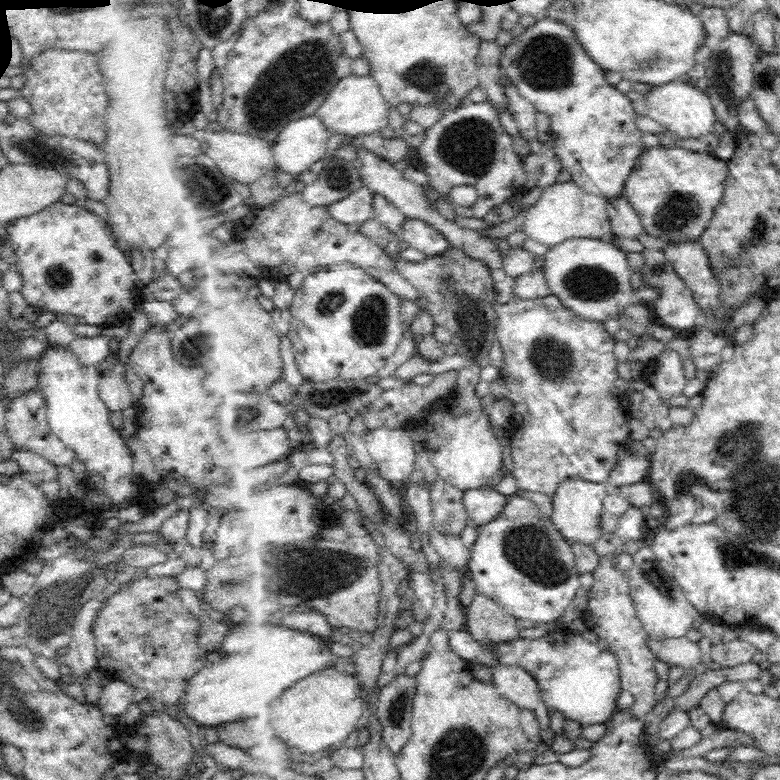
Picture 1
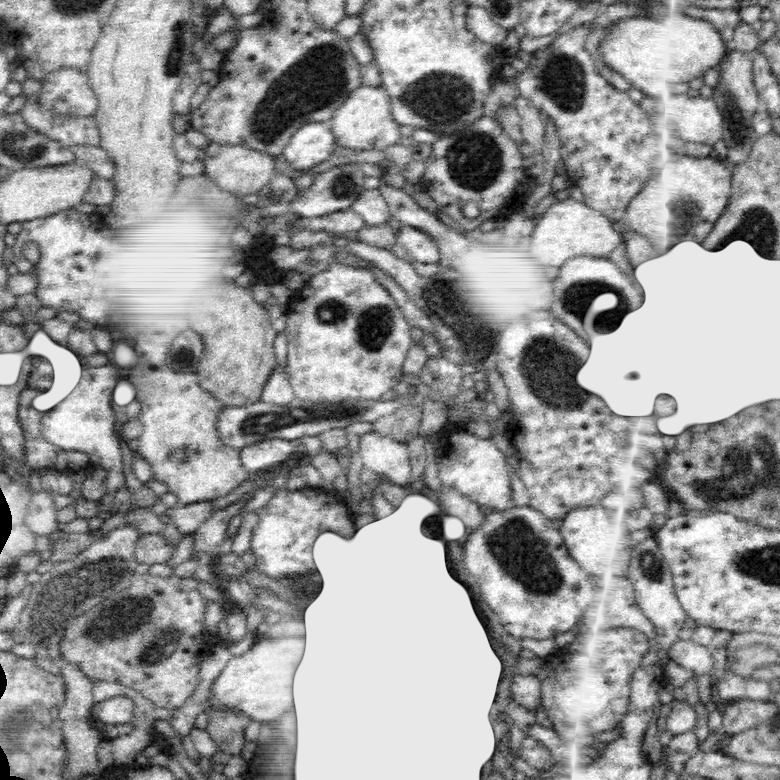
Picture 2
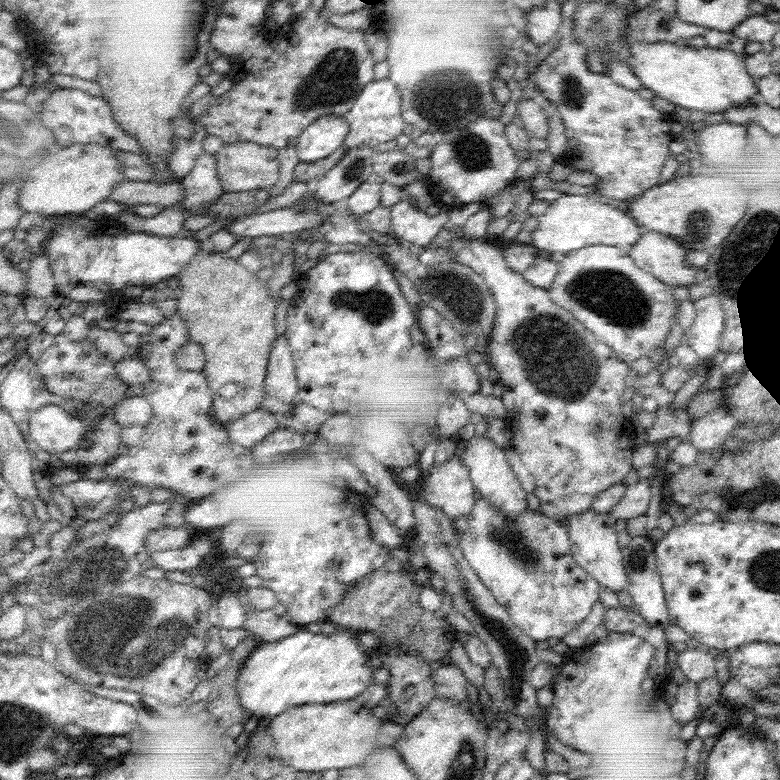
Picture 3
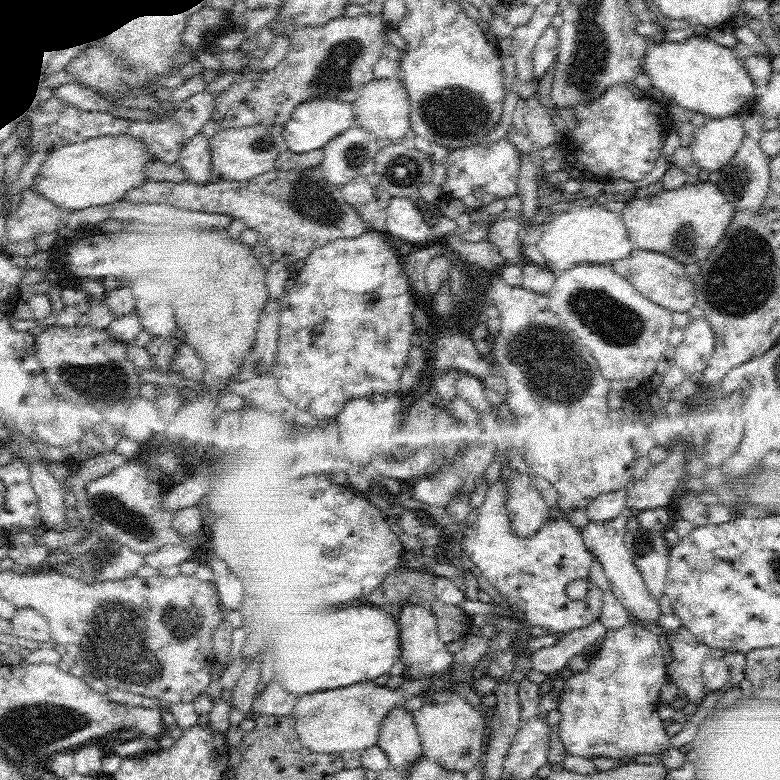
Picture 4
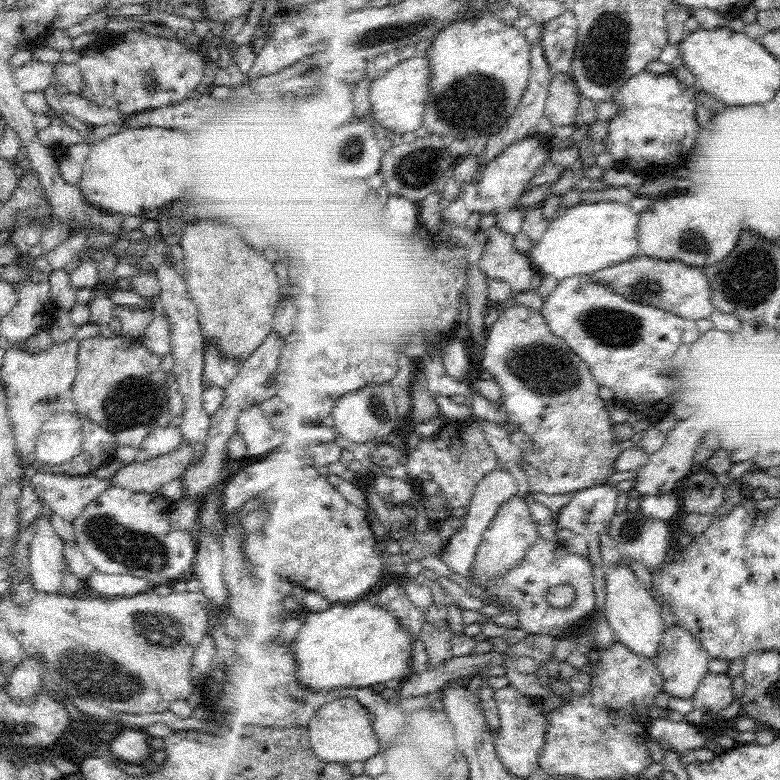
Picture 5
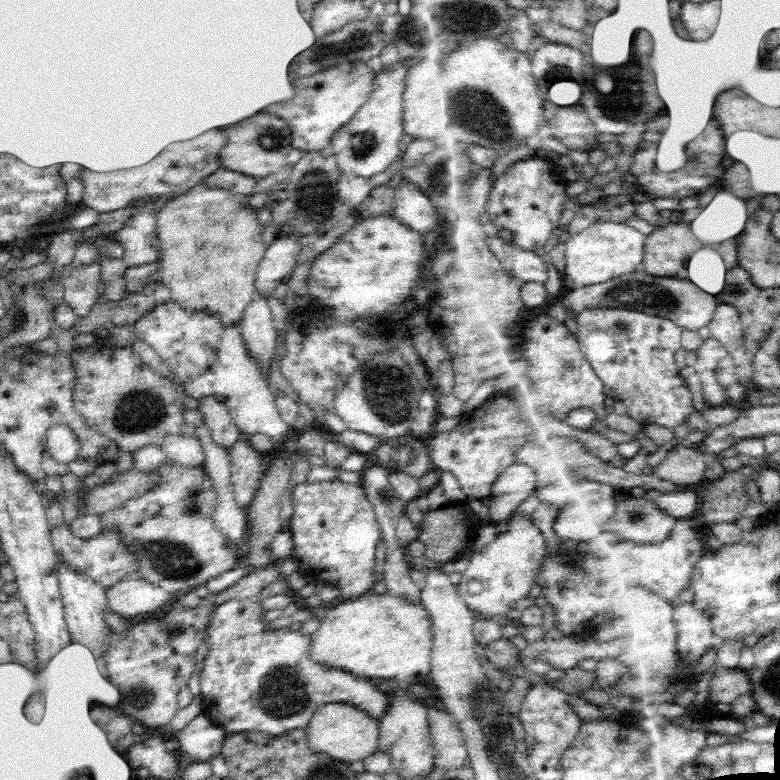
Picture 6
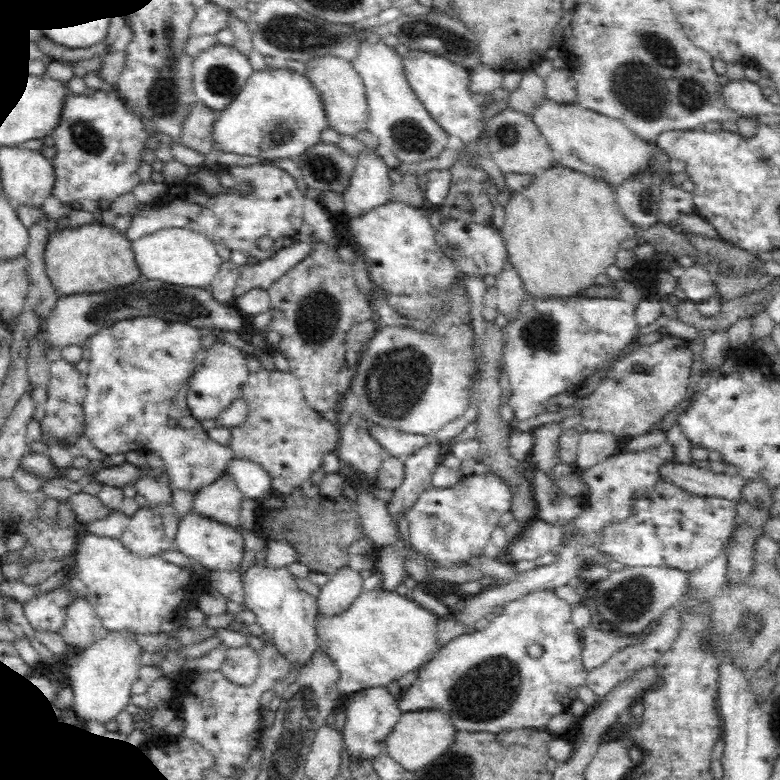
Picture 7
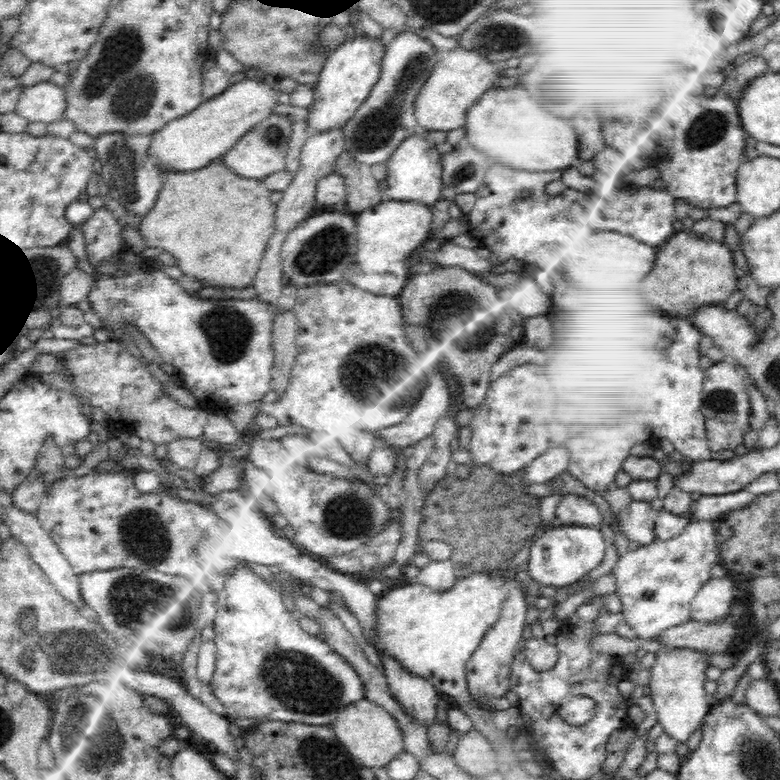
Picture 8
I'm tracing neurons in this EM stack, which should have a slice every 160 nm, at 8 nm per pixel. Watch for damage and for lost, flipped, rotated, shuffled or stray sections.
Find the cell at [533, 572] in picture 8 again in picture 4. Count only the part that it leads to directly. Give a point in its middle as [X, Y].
[605, 508]

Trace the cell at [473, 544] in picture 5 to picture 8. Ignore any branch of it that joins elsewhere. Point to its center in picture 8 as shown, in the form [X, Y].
[554, 462]

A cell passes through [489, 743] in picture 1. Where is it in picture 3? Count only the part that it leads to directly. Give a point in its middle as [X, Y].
[444, 745]

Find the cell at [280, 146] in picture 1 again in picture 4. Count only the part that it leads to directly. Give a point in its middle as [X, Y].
[313, 125]

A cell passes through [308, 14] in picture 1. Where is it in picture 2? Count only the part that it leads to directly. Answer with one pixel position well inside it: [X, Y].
[329, 8]

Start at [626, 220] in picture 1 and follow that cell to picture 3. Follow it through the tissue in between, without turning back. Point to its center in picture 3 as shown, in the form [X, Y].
[660, 255]

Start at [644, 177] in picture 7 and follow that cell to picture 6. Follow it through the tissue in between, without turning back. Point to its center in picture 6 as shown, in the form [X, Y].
[137, 235]

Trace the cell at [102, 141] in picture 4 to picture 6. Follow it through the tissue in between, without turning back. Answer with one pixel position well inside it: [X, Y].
[167, 155]

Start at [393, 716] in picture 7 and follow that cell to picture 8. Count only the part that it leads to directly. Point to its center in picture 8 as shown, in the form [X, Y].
[100, 521]

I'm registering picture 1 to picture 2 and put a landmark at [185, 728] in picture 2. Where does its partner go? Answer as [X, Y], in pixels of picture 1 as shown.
[187, 726]

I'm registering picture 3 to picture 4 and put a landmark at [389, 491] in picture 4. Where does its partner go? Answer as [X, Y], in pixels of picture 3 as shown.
[388, 497]

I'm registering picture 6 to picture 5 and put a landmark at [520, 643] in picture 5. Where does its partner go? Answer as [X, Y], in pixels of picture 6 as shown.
[534, 643]

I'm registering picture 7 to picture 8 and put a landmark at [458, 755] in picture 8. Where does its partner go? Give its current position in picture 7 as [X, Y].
[325, 759]

